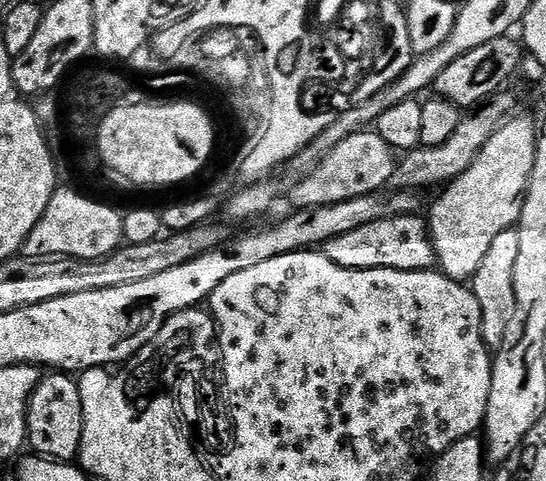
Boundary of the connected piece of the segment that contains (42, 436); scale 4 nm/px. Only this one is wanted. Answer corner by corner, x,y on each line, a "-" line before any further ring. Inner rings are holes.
53,371
41,375
38,386
28,403
26,430
27,447
37,456
46,460
72,462
79,457
82,446
82,394
79,383
71,375

